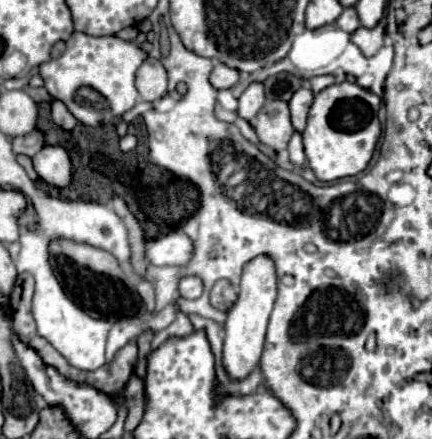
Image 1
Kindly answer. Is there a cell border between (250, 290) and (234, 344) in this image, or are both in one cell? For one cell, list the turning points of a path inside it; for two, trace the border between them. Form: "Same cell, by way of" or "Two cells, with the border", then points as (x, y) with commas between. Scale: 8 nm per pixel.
Same cell, by way of (238, 317)

